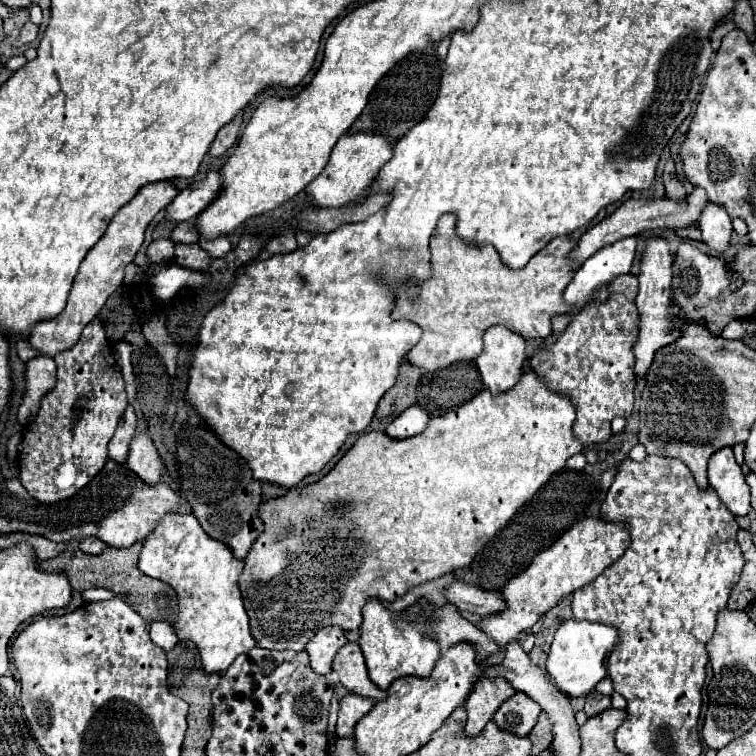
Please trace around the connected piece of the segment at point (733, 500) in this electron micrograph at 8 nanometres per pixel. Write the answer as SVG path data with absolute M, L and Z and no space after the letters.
M723 447L709 459L709 485L717 491L723 505L737 517L747 515L749 507L749 485L743 479L741 467L735 461L733 449Z

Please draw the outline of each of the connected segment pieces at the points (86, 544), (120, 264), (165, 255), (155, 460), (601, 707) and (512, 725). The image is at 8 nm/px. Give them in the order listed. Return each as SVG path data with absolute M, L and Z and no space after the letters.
M87 537L87 539L83 539L81 543L79 543L79 549L83 551L83 553L101 553L103 551L103 547L105 547L105 543L103 541L99 541L97 537Z
M159 181L155 185L145 185L143 189L139 189L139 193L111 219L111 225L107 227L107 233L99 239L99 243L87 253L87 257L83 259L79 273L75 277L73 289L69 293L69 301L67 307L63 309L63 313L59 313L59 317L45 321L41 325L35 325L35 329L31 329L29 333L29 343L31 347L39 353L39 355L47 355L47 357L55 357L61 351L69 351L73 345L77 345L83 329L97 317L97 313L101 311L101 307L105 305L105 301L109 299L109 295L123 283L123 271L125 265L133 261L135 253L139 251L139 247L143 245L143 237L145 237L145 229L151 223L151 219L165 209L173 197L177 197L179 189L175 187L173 181Z
M157 239L147 249L147 263L151 263L151 261L157 261L157 263L171 261L175 257L173 253L175 253L175 249L173 249L171 239Z
M141 431L131 439L129 455L127 455L127 467L135 471L145 483L153 485L159 481L163 471L163 461L149 437L149 431Z
M591 691L591 693L587 695L587 701L585 701L585 713L587 713L587 717L597 715L597 713L603 713L603 711L609 709L609 707L611 707L611 697L601 695L601 693L597 693L597 691Z
M517 691L509 697L509 701L503 701L503 705L495 711L493 723L501 725L501 729L507 729L515 735L527 737L530 729L537 723L539 713L539 705L531 701L531 697L527 697L525 693Z

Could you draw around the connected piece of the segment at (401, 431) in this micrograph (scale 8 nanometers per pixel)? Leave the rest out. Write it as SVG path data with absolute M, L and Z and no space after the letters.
M411 405L387 427L385 433L395 439L407 439L421 433L429 425L429 421L431 421L431 415L421 405Z

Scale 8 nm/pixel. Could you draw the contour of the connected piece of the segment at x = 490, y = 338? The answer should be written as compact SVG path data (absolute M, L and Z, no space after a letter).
M501 325L489 327L483 335L483 353L477 357L477 367L485 387L491 393L509 391L521 379L521 367L527 359L525 339Z

